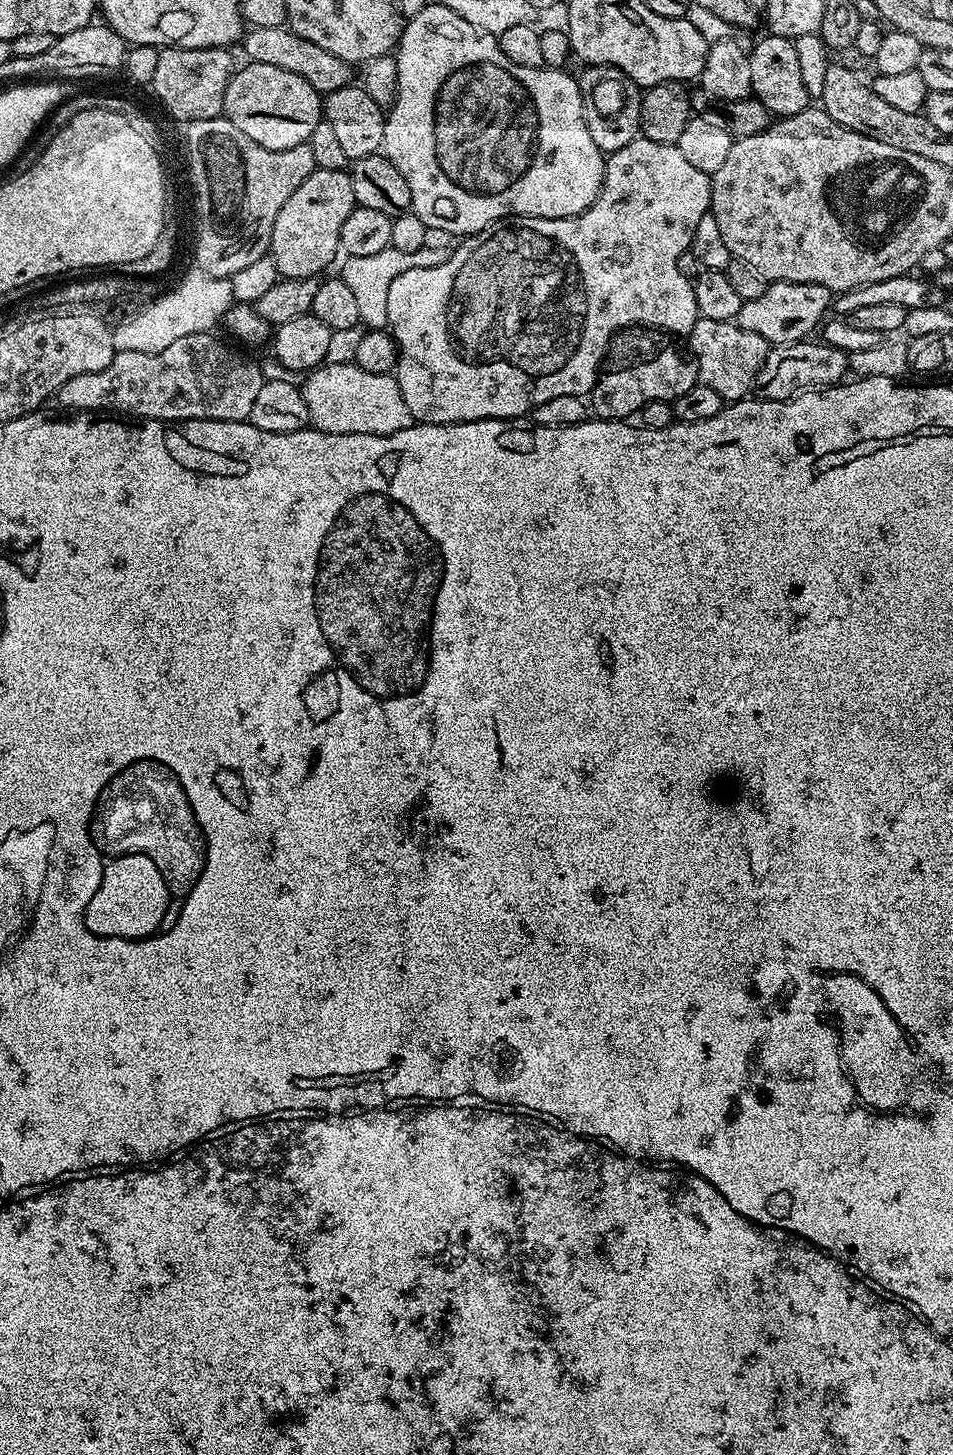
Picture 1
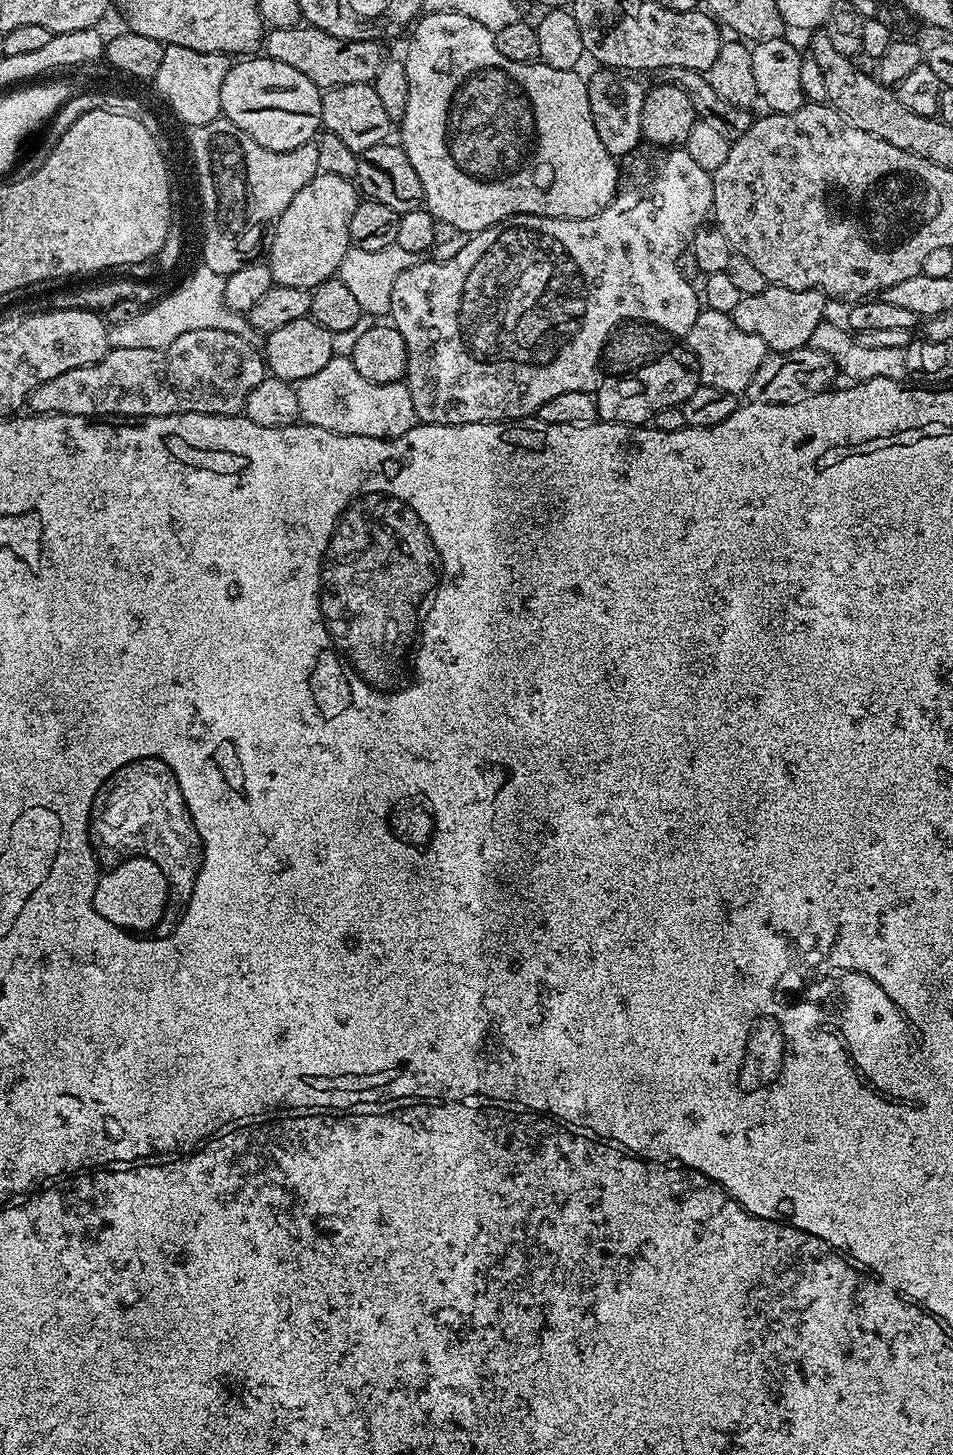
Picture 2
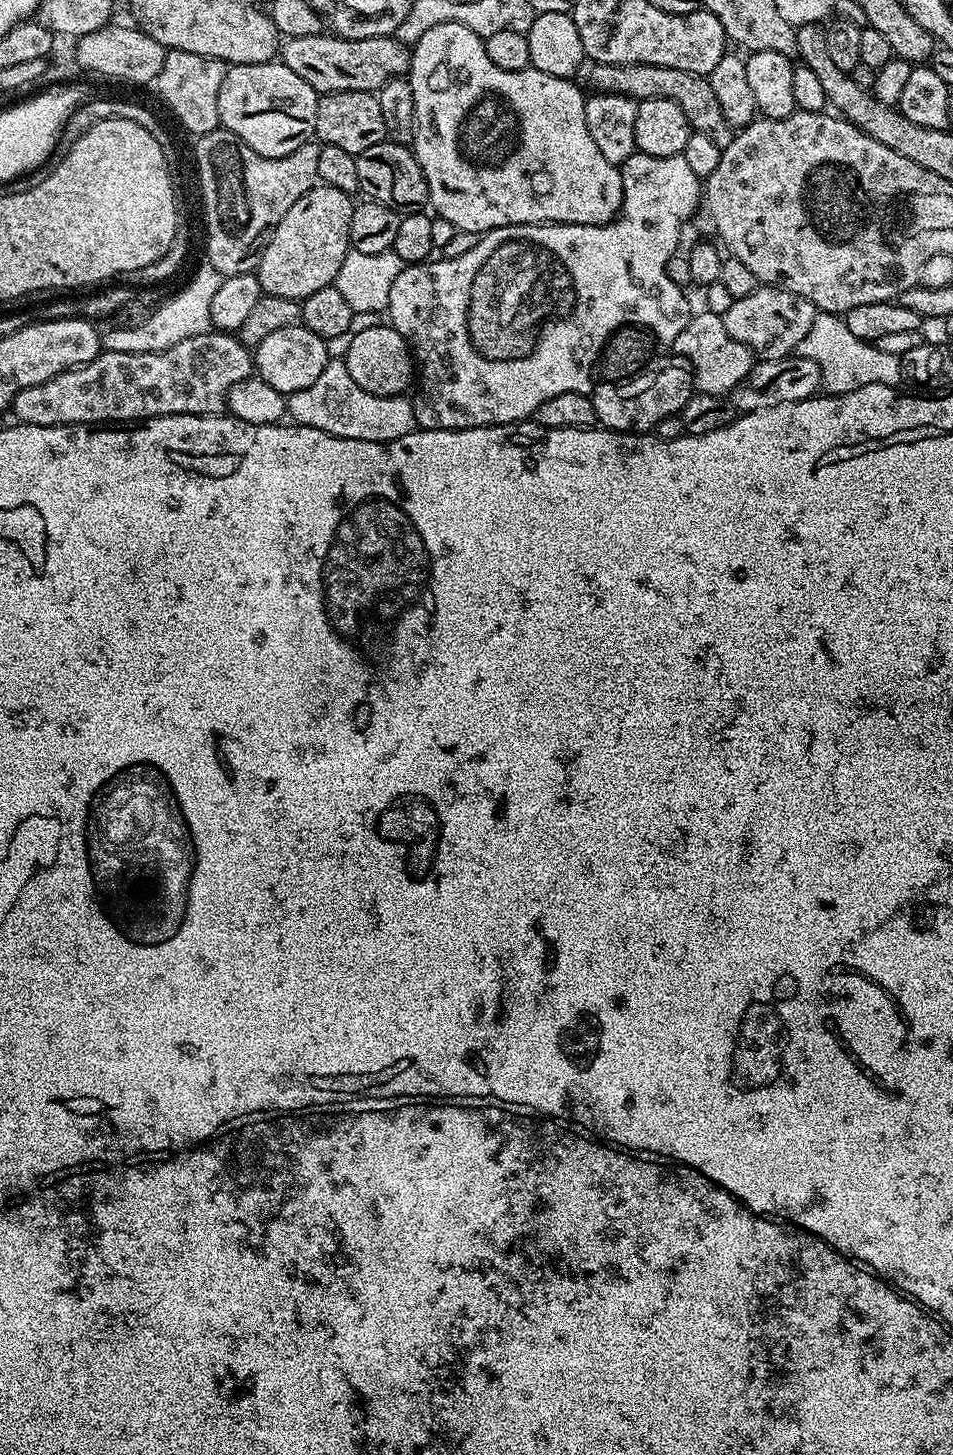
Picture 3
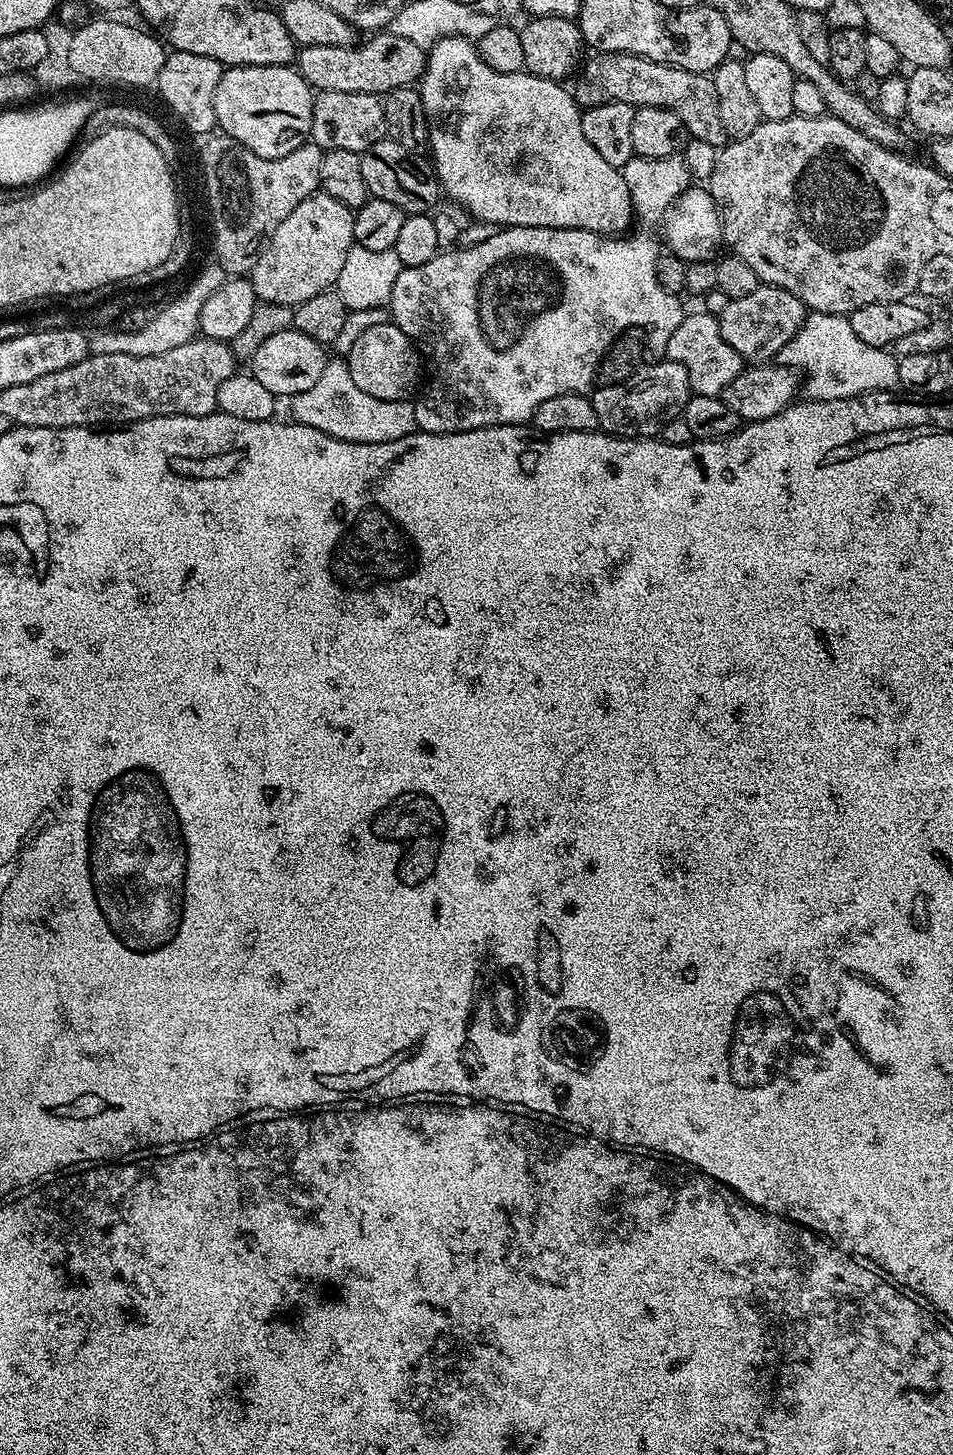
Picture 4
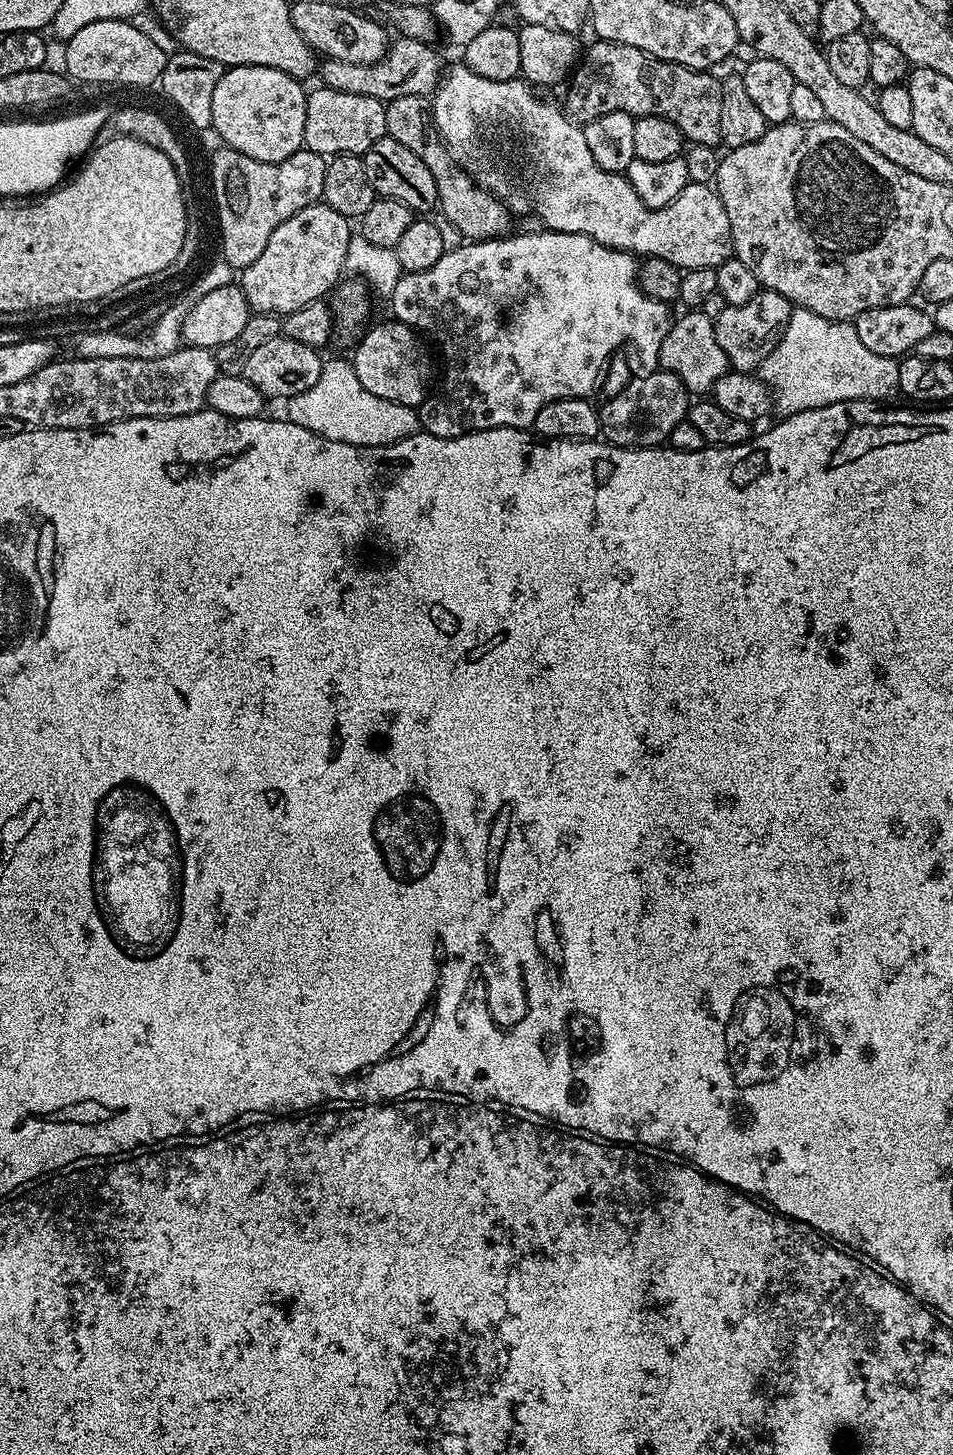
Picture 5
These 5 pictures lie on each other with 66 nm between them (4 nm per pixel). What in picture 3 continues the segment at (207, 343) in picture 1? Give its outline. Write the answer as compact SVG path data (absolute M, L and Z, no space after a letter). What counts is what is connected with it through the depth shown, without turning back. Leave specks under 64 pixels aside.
M213 330L203 332L194 338L186 338L186 342L178 342L178 346L170 346L168 352L143 352L142 354L126 354L125 352L105 352L101 351L90 362L86 362L77 368L66 370L62 374L54 374L54 378L50 378L46 382L42 382L38 386L26 386L26 390L18 390L18 394L14 394L12 399L11 415L16 415L15 419L21 424L33 424L34 426L62 426L63 424L90 424L93 426L104 426L109 422L139 422L141 420L149 420L155 416L219 416L227 409L228 395L230 390L238 382L249 379L254 372L254 356L239 338L235 335Z

